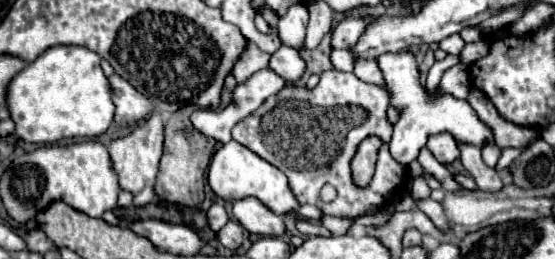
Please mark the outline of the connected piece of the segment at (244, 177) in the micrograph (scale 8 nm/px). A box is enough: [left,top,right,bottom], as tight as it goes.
[208,139,300,215]

